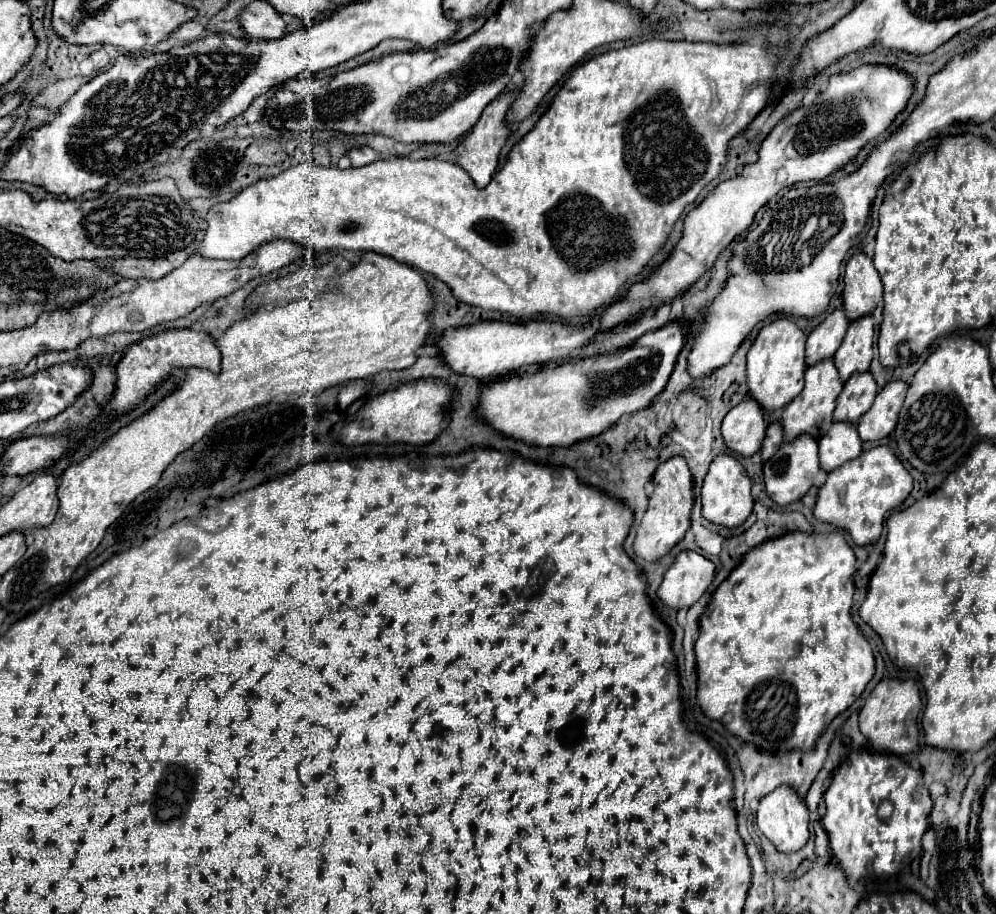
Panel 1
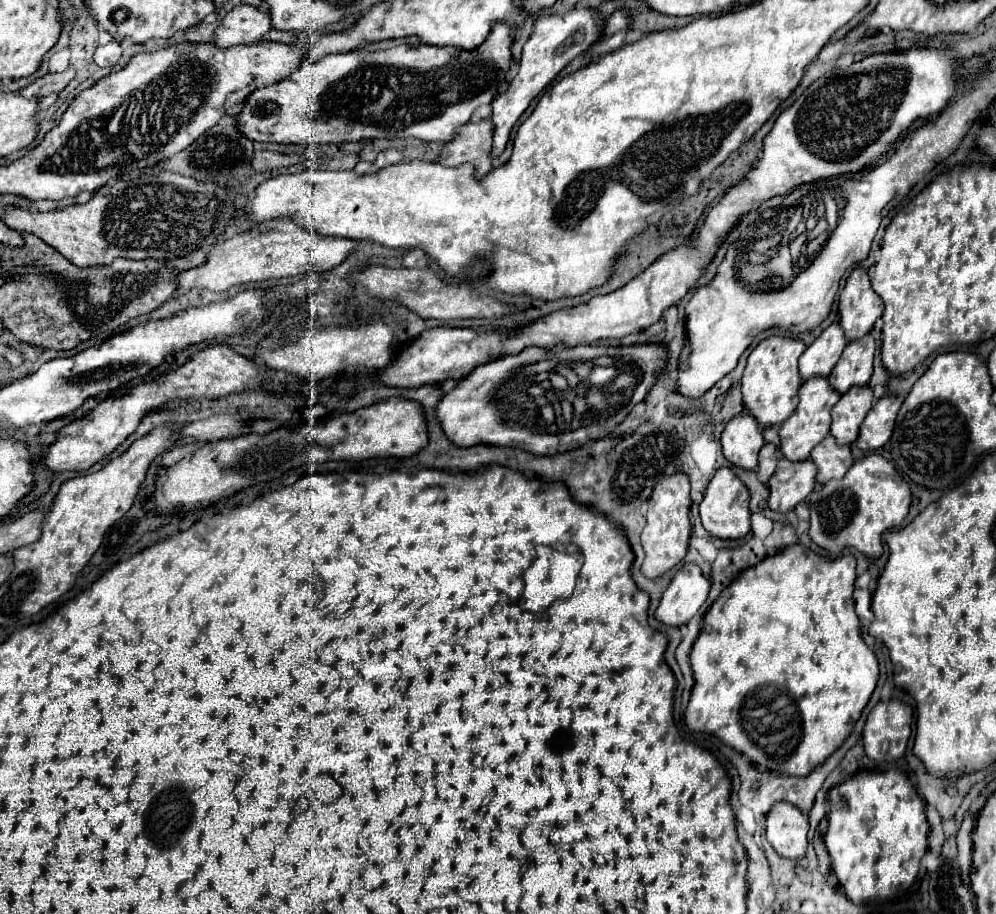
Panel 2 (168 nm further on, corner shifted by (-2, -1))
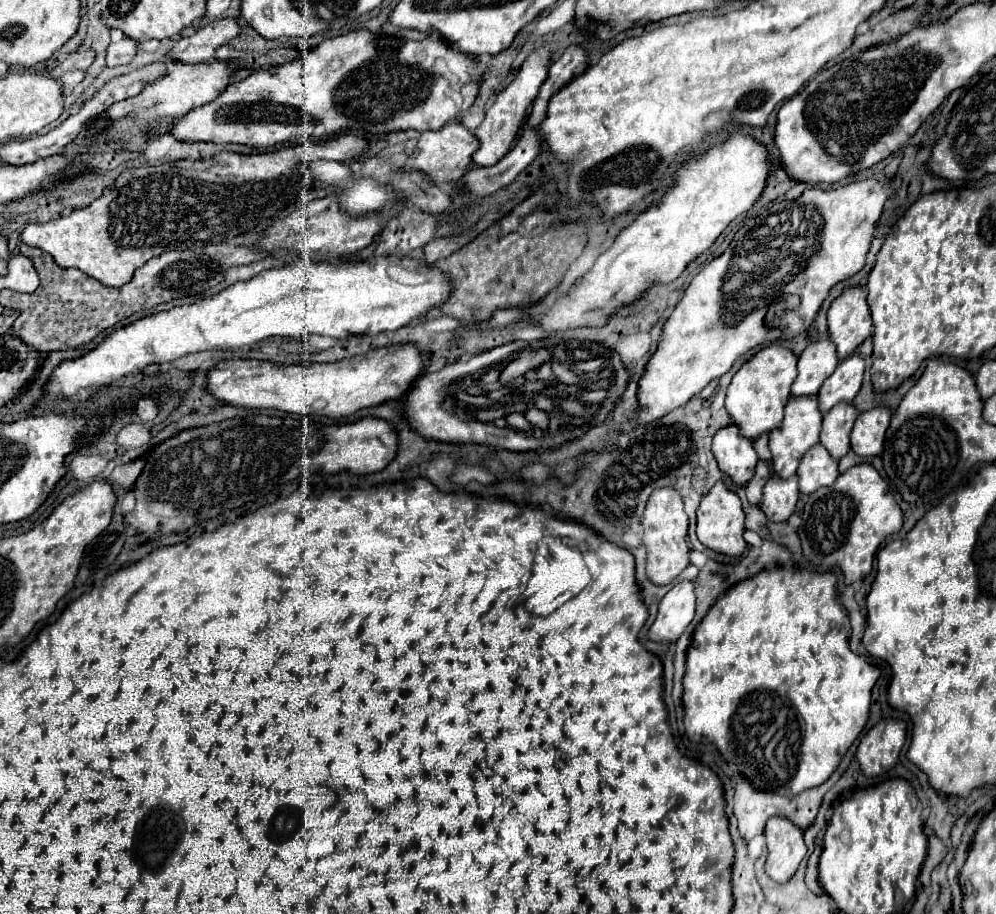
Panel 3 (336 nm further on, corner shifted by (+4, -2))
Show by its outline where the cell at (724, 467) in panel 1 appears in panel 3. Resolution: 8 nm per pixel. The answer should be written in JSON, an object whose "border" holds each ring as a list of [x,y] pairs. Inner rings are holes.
{"border":[[[718,481],[700,501],[700,507],[696,511],[698,515],[698,525],[696,525],[696,535],[700,543],[712,551],[740,557],[746,551],[746,541],[742,537],[744,533],[744,513],[740,507],[740,497],[726,487],[724,481]]]}

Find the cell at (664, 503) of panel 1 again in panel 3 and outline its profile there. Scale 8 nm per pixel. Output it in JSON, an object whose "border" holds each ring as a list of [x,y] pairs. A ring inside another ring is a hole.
{"border":[[[662,487],[652,491],[644,515],[642,515],[642,525],[644,525],[644,547],[646,547],[646,577],[654,585],[666,585],[672,579],[676,579],[682,569],[690,563],[688,553],[690,553],[690,543],[686,539],[688,535],[688,517],[684,513],[684,503],[680,493],[674,487]]]}

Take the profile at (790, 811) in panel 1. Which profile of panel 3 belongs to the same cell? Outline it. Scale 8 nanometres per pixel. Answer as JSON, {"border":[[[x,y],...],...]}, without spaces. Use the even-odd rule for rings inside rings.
{"border":[[[774,815],[774,819],[766,821],[764,835],[766,835],[766,845],[768,845],[766,873],[774,881],[784,883],[794,875],[802,857],[806,855],[802,829],[794,827],[790,819]]]}

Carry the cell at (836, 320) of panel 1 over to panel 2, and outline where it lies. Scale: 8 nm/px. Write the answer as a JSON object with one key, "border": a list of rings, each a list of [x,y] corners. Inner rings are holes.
{"border":[[[838,322],[830,324],[812,346],[806,348],[806,352],[800,356],[800,378],[802,382],[814,378],[814,376],[830,376],[832,368],[836,366],[842,350],[846,346],[844,332]]]}

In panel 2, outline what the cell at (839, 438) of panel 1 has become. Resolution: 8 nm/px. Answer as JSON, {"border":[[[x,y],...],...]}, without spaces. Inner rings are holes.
{"border":[[[826,436],[812,450],[810,460],[818,468],[816,482],[820,482],[820,484],[826,484],[832,478],[842,478],[848,472],[848,468],[854,464],[852,454],[850,454],[850,446],[838,446],[832,436]]]}

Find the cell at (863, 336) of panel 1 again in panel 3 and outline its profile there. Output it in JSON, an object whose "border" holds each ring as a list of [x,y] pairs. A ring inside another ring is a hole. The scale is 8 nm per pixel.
{"border":[[[852,353],[850,357],[842,359],[836,367],[836,371],[822,383],[818,391],[818,401],[822,413],[830,411],[840,401],[852,401],[862,385],[862,373],[864,373],[864,359],[858,353]]]}

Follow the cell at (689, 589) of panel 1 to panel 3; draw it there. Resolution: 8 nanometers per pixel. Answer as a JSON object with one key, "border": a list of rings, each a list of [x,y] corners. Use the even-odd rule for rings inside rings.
{"border":[[[692,581],[676,583],[660,601],[658,617],[650,627],[652,641],[674,643],[690,625],[696,611],[696,595]]]}

